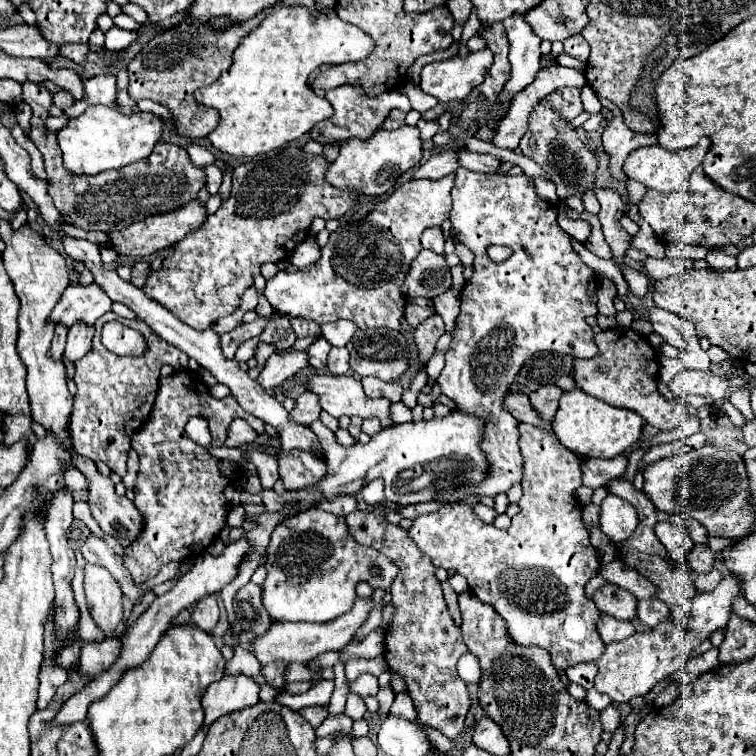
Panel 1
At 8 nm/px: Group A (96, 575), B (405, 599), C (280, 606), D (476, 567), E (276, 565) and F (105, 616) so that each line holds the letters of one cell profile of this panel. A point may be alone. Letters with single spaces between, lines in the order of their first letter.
A F
B
C E
D

